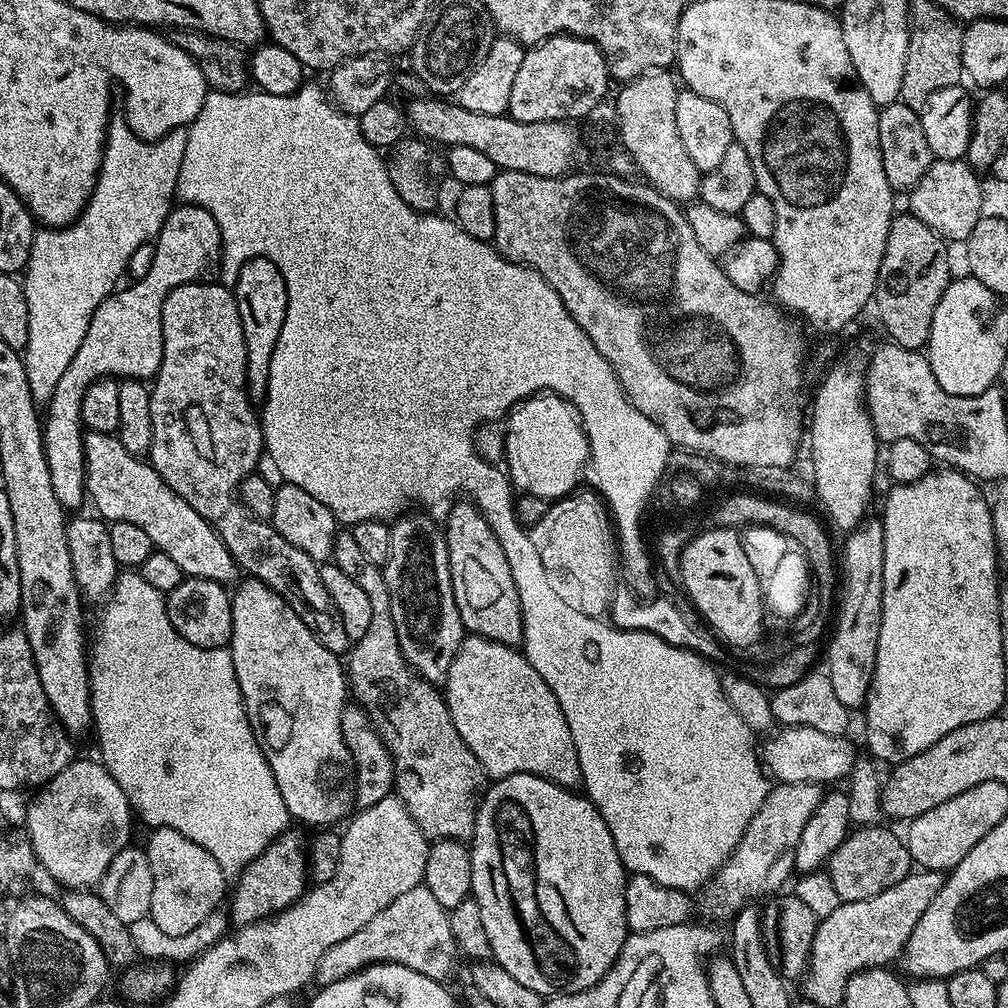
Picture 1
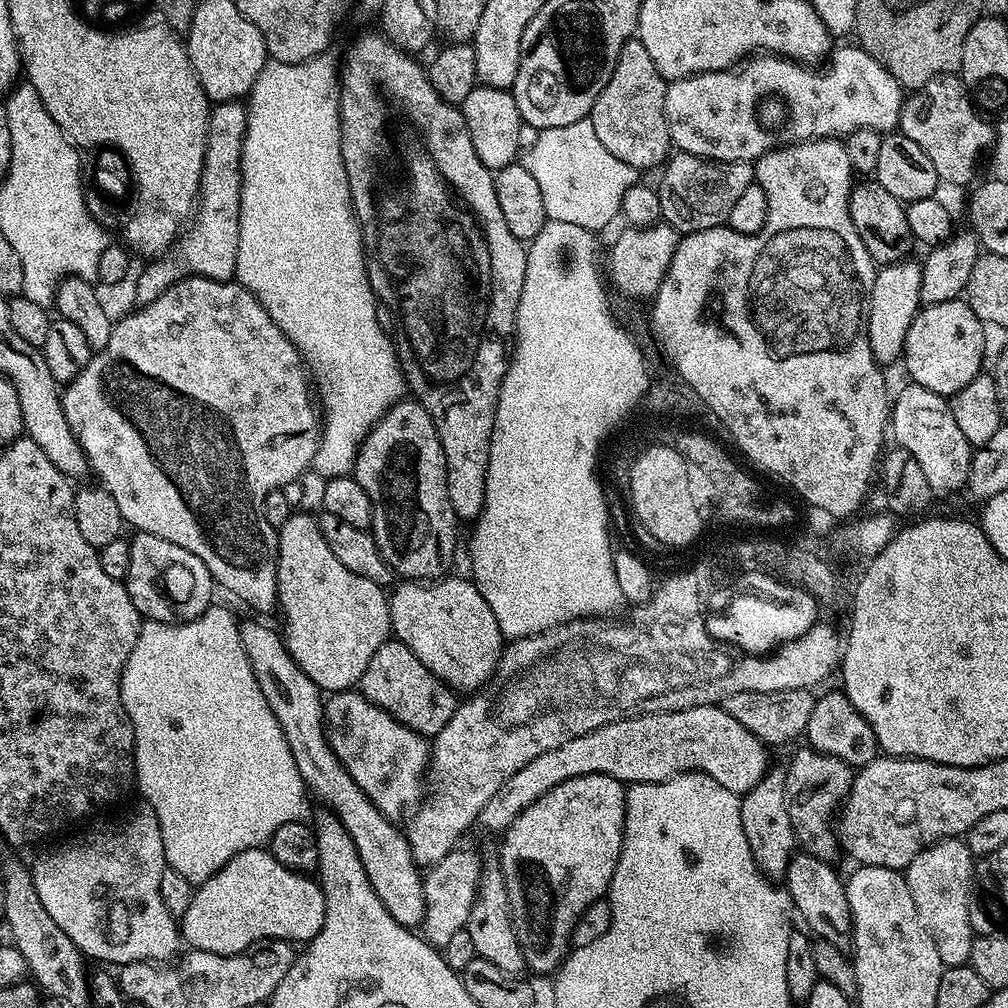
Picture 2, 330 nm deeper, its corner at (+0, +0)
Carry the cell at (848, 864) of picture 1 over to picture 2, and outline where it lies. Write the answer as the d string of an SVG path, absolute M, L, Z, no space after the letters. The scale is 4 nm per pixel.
M811 746L803 747L793 754L792 765L786 768L784 777L784 793L788 799L792 830L803 851L817 856L819 860L832 862L835 861L835 856L842 852L838 832L834 827L834 817L847 800L848 791L852 789L854 772L849 764L838 758L827 756L825 752L817 752Z

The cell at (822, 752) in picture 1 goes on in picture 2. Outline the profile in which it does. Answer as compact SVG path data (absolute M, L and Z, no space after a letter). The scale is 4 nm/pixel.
M719 705L682 711L657 712L604 724L590 734L572 738L528 762L512 775L480 812L479 825L503 832L524 808L556 785L574 777L602 773L623 784L656 783L682 772L705 773L709 779L737 794L749 790L769 771L769 749L746 726Z

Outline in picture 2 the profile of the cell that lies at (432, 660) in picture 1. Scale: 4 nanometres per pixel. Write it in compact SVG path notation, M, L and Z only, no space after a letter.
M406 398L393 404L373 424L361 443L354 465L357 482L370 494L371 533L384 561L397 577L408 582L435 582L449 571L452 551L456 548L458 517L448 500L448 474L444 471L444 451L434 430L433 420L415 399Z

